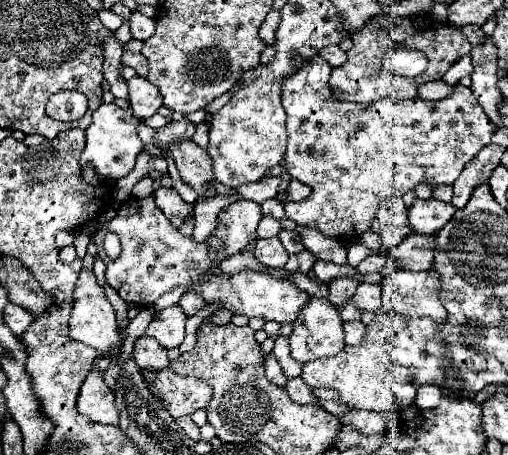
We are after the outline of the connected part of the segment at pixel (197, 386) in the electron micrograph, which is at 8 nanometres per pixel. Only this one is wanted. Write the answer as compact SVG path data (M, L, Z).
M171 369L157 371L151 389L163 395L167 401L167 411L175 419L191 415L197 409L205 409L213 397L211 385L195 377L181 377Z

